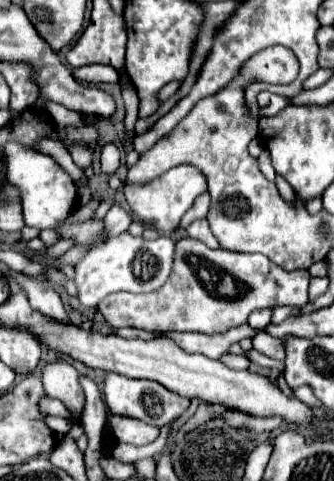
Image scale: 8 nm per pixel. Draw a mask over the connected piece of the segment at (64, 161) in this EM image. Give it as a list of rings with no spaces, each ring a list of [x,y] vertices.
[[[44,138],[37,141],[33,148],[50,155],[73,179],[74,182],[85,183],[86,176],[74,163],[70,153],[60,141]]]

